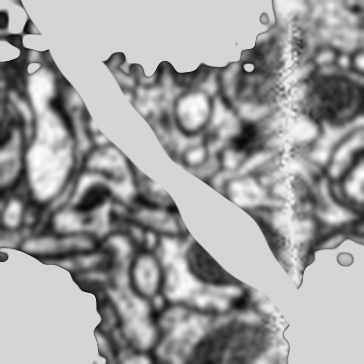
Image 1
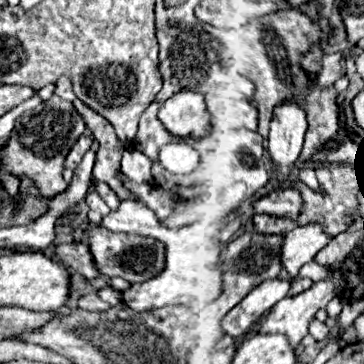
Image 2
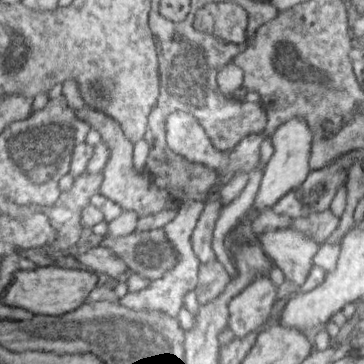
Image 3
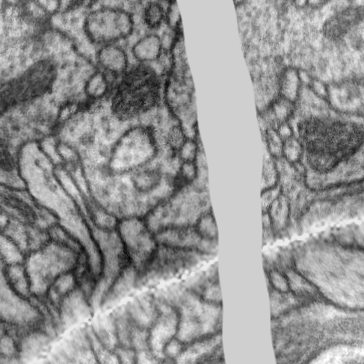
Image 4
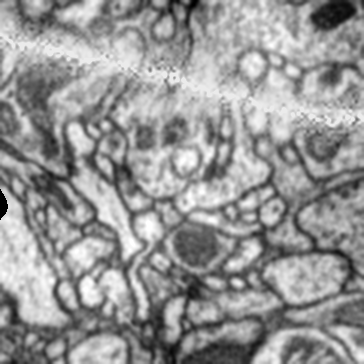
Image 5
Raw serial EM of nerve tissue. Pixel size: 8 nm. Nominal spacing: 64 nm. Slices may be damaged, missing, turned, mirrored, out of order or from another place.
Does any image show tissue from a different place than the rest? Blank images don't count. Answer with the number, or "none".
none

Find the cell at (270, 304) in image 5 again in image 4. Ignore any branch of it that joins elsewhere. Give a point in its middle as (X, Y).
(197, 320)

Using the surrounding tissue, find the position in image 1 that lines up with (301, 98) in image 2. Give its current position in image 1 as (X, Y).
(44, 120)

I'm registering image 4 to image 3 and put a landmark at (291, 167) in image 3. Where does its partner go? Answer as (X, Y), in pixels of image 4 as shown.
(39, 183)

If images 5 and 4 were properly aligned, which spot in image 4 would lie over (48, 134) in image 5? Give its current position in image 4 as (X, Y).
(3, 154)

